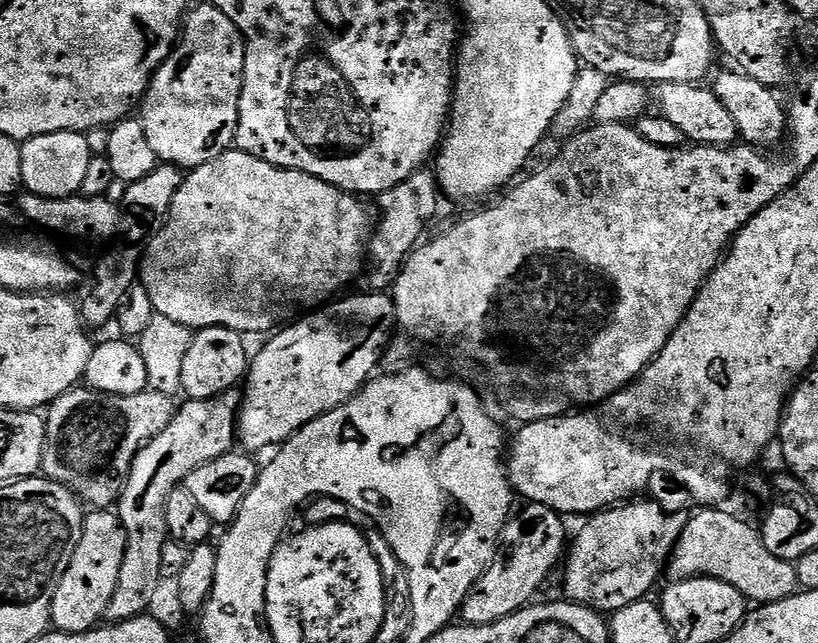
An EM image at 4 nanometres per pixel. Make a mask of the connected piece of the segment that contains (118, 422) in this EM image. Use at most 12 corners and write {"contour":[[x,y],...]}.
{"contour":[[77,386],[47,405],[43,475],[119,505],[173,397]]}

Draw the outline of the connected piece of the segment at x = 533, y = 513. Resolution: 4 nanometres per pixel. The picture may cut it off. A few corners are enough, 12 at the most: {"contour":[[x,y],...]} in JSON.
{"contour":[[525,503],[465,598],[464,624],[528,607],[565,559],[565,517]]}

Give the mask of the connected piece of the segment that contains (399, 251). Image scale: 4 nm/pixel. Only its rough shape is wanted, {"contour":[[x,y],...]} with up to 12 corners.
{"contour":[[431,167],[380,193],[368,284],[384,294],[442,201]]}

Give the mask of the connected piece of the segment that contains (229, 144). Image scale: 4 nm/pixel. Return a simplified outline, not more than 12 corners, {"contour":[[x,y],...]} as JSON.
{"contour":[[211,2],[183,21],[138,119],[161,165],[233,147],[244,36]]}

